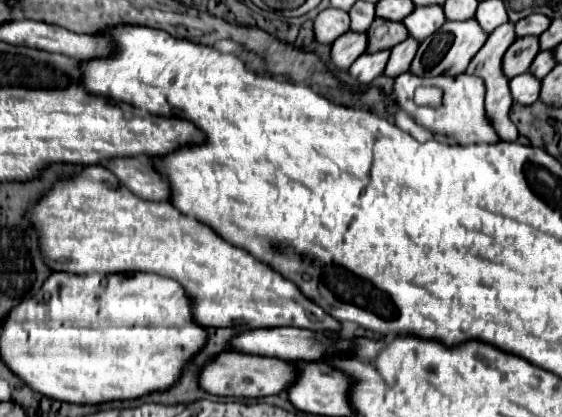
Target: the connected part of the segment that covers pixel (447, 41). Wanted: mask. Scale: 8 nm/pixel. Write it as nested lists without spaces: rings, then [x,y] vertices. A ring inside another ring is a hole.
[[[476,19],[466,21],[446,21],[436,33],[432,33],[428,39],[424,39],[418,47],[418,53],[410,65],[410,73],[416,73],[420,77],[434,77],[434,75],[460,75],[466,71],[470,59],[480,51],[480,47],[486,43],[488,33],[482,31]]]

